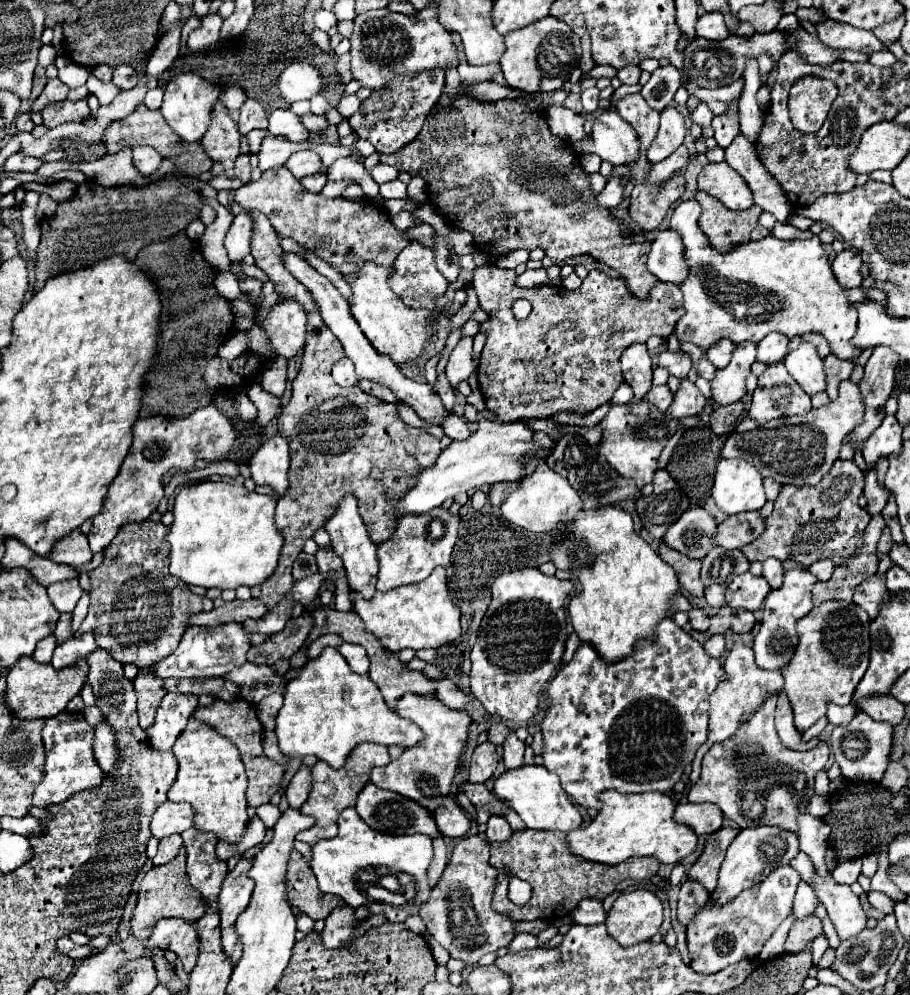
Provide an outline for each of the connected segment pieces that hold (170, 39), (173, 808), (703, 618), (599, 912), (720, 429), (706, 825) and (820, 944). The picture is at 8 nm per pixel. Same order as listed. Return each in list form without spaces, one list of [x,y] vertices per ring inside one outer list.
[[[180,27],[160,37],[156,49],[148,59],[146,77],[160,77],[174,63],[178,53],[180,53]]]
[[[166,801],[160,805],[152,819],[152,835],[156,839],[164,839],[172,833],[182,833],[194,825],[196,811],[188,803],[172,803]]]
[[[694,607],[694,609],[690,611],[690,625],[692,625],[694,631],[708,631],[710,619],[708,619],[708,615],[706,615],[702,609]]]
[[[582,899],[571,916],[574,923],[580,923],[580,925],[598,925],[606,921],[606,911],[600,899]]]
[[[738,401],[728,407],[716,407],[710,417],[710,427],[716,435],[730,435],[744,417],[744,403]]]
[[[684,803],[684,805],[678,805],[674,819],[686,823],[698,835],[710,835],[724,825],[724,815],[722,815],[720,807],[714,805],[714,803],[700,803],[700,805]]]
[[[823,934],[820,937],[817,937],[811,944],[812,946],[812,960],[813,964],[816,966],[813,966],[812,969],[814,969],[814,973],[808,972],[808,976],[811,978],[816,978],[817,976],[817,964],[819,963],[821,957],[823,956],[826,949],[829,947],[829,942],[826,936]]]

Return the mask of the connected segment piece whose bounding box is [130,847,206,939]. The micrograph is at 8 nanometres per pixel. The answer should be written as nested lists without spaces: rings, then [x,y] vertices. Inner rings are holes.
[[[180,849],[180,855],[176,859],[172,859],[172,863],[166,863],[164,867],[152,867],[140,887],[138,887],[138,901],[132,913],[132,935],[136,939],[148,939],[154,925],[160,919],[168,919],[168,917],[182,917],[182,919],[190,919],[190,921],[198,921],[202,915],[206,913],[206,901],[202,897],[200,891],[196,891],[190,881],[188,881],[188,873],[186,873],[186,849]]]

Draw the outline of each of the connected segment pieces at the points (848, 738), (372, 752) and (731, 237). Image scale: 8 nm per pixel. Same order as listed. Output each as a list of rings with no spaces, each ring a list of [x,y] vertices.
[[[864,711],[858,713],[848,727],[836,727],[830,739],[830,749],[834,753],[834,761],[842,767],[842,775],[854,781],[866,781],[866,783],[880,783],[892,753],[892,741],[894,741],[894,727],[890,723],[880,723],[868,717]]]
[[[364,743],[360,747],[356,747],[356,751],[352,753],[352,757],[348,757],[348,763],[342,769],[332,769],[328,763],[320,761],[316,767],[312,767],[312,795],[308,797],[308,801],[302,805],[302,813],[310,815],[316,819],[318,829],[314,831],[302,831],[302,835],[298,837],[300,841],[306,841],[308,845],[314,845],[320,839],[332,839],[338,833],[338,817],[344,809],[354,807],[356,805],[356,797],[358,793],[364,789],[364,785],[370,781],[370,769],[374,767],[384,767],[390,763],[390,755],[388,755],[388,747],[384,745],[374,745],[374,743]]]
[[[696,193],[696,201],[702,205],[698,225],[716,251],[728,253],[750,241],[750,231],[758,225],[762,213],[760,207],[752,205],[746,211],[730,211],[718,199],[704,193]]]

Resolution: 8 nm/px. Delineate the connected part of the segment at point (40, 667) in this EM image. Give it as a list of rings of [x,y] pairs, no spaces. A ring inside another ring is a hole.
[[[32,657],[20,659],[8,673],[8,689],[6,689],[6,701],[16,717],[20,719],[48,719],[58,715],[66,709],[66,703],[76,697],[88,677],[88,663],[86,659],[80,659],[72,667],[54,669],[52,665],[44,665],[34,661]]]

